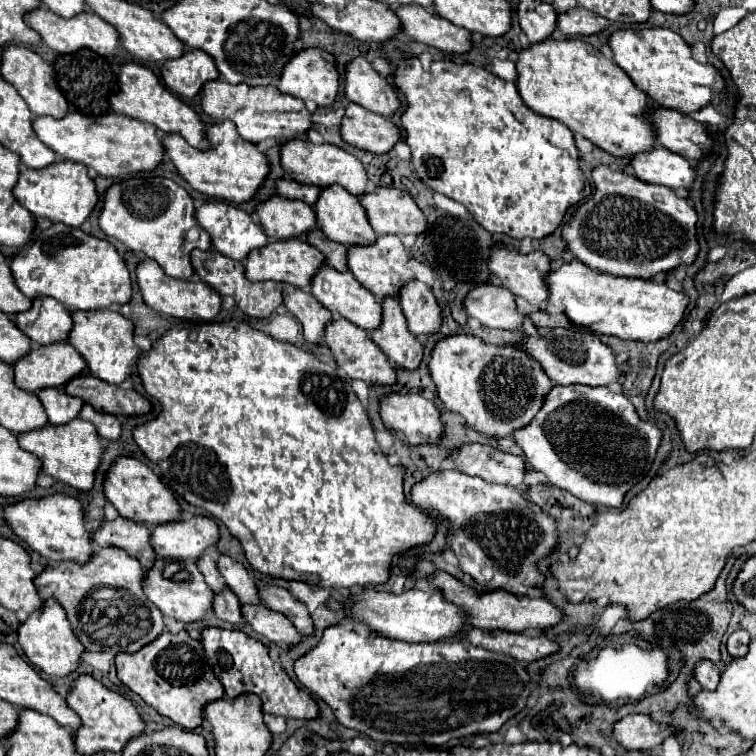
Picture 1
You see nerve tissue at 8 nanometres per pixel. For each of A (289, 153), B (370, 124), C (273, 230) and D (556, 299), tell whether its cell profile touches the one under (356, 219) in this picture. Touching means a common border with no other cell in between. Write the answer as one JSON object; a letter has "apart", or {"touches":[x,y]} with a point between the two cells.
{"A":{"touches":[343,187]},"B":"apart","C":{"touches":[316,217]},"D":"apart"}

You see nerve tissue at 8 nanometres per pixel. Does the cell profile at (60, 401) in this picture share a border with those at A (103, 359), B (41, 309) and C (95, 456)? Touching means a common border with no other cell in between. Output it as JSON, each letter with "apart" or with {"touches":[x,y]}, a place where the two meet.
{"A":"apart","B":"apart","C":{"touches":[65,424]}}

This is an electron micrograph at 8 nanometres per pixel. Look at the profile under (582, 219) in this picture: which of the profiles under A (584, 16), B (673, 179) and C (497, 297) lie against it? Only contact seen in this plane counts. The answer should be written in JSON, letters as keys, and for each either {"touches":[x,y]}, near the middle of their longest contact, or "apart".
{"A":"apart","B":{"touches":[648,181]},"C":"apart"}

